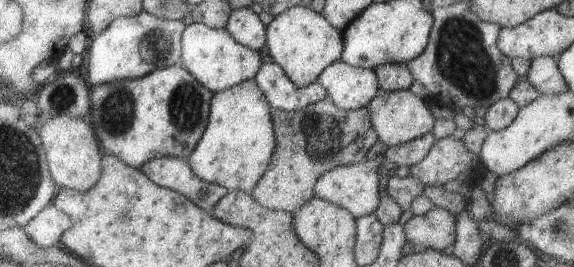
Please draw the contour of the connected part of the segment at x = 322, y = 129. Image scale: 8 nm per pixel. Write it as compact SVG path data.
M327 96L297 111L271 109L271 119L275 138L274 152L272 152L266 172L258 179L250 195L260 206L275 211L291 213L300 208L302 204L313 197L314 183L321 174L338 165L361 163L368 148L377 139L366 107L343 111Z

